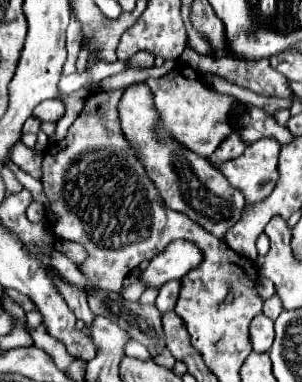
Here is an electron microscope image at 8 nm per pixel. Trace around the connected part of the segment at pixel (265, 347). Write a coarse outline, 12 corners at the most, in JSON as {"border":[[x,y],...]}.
{"border":[[263,313],[249,325],[253,351],[267,353],[275,337],[273,321]]}

